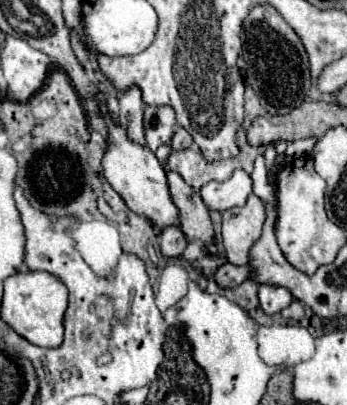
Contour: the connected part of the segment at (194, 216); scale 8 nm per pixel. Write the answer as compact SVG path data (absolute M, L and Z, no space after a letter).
M166 172L166 176L168 176L168 188L170 188L172 202L176 204L178 214L180 214L180 228L186 234L186 238L188 240L202 238L206 242L212 242L214 238L212 222L210 222L210 214L202 198L192 196L194 190L182 180L178 172Z

